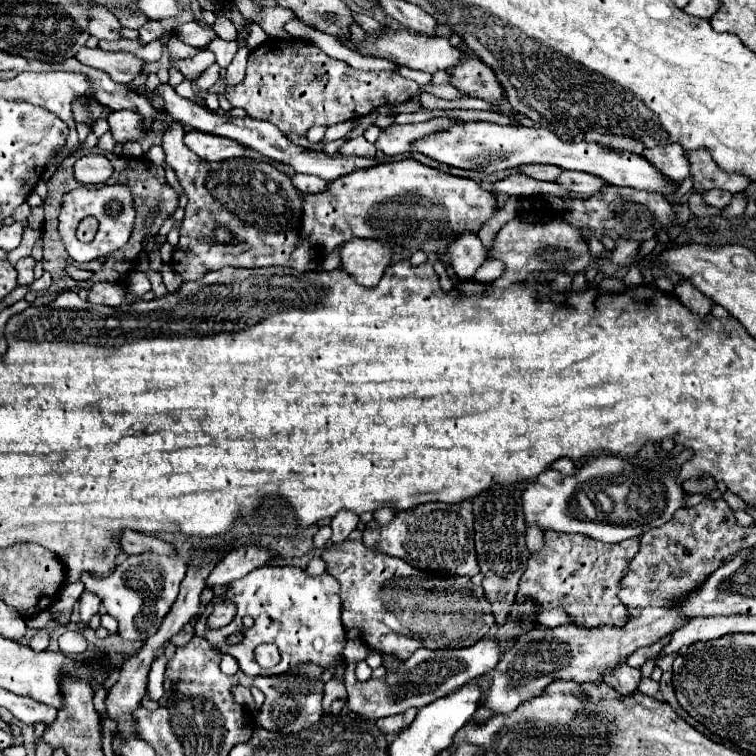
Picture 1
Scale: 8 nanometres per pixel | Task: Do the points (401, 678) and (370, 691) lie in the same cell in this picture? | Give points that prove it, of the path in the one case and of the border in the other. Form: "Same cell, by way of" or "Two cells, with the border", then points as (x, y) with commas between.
Same cell, by way of (382, 688)

